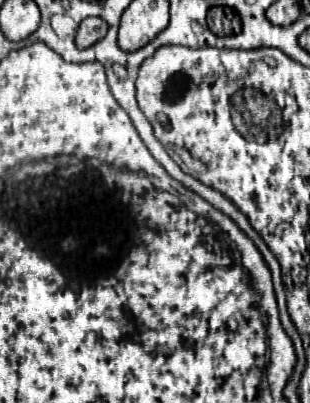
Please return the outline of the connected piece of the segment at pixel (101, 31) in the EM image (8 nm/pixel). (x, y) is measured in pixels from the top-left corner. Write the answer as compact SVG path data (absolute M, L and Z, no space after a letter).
M85 18L85 20L79 24L77 36L75 36L75 46L77 46L79 50L89 48L91 44L99 42L99 40L105 36L107 28L109 28L109 26L107 26L105 20L101 20L101 18Z

